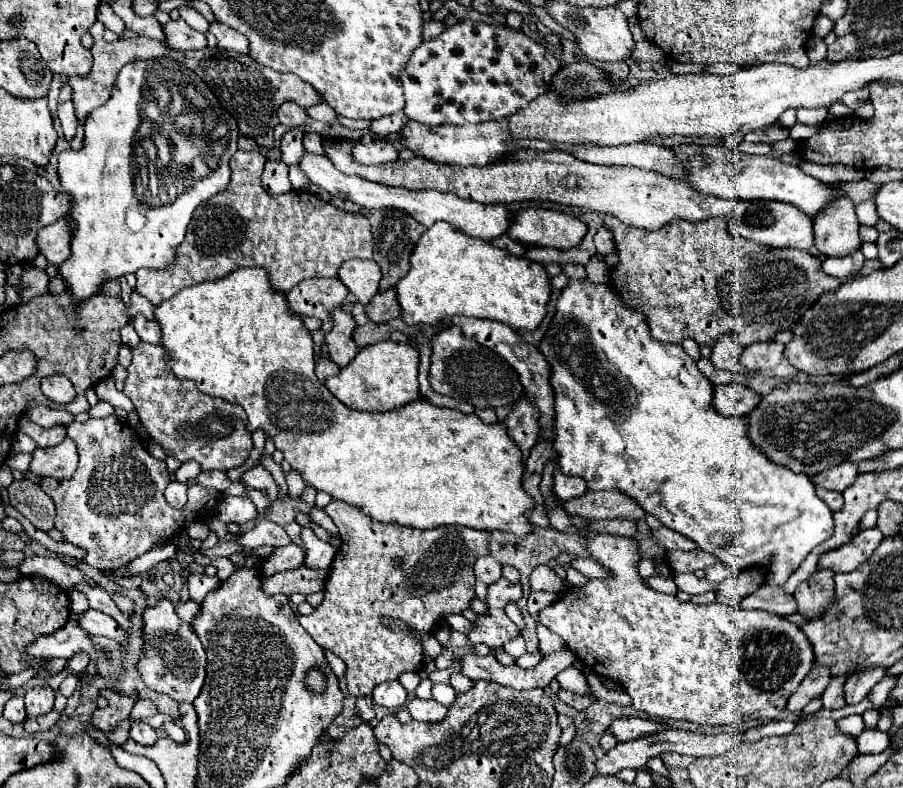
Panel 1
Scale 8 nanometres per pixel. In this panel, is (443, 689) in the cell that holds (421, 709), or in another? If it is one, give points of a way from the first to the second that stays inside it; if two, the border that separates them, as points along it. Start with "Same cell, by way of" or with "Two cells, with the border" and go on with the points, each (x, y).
Two cells, with the border (433, 699), (435, 699), (435, 702), (438, 702), (439, 704), (446, 706), (448, 709)

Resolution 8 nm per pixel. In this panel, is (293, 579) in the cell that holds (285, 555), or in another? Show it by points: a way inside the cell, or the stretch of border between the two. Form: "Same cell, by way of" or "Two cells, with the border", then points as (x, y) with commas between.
Two cells, with the border (261, 577), (271, 577), (275, 574), (278, 574), (279, 572), (286, 572), (287, 570), (301, 568), (301, 566), (304, 565)

